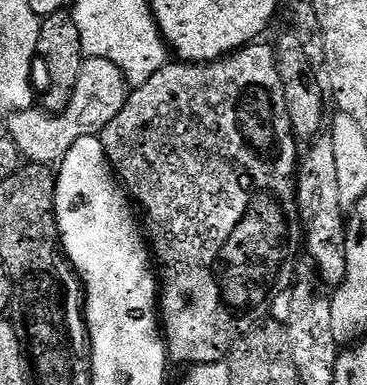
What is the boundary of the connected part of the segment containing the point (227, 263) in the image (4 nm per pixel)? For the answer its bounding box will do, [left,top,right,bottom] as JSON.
[99,42,301,366]

